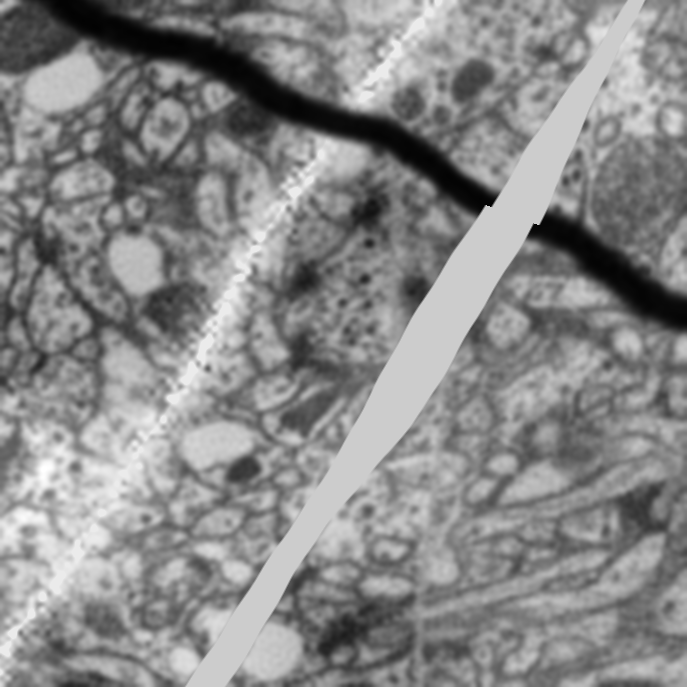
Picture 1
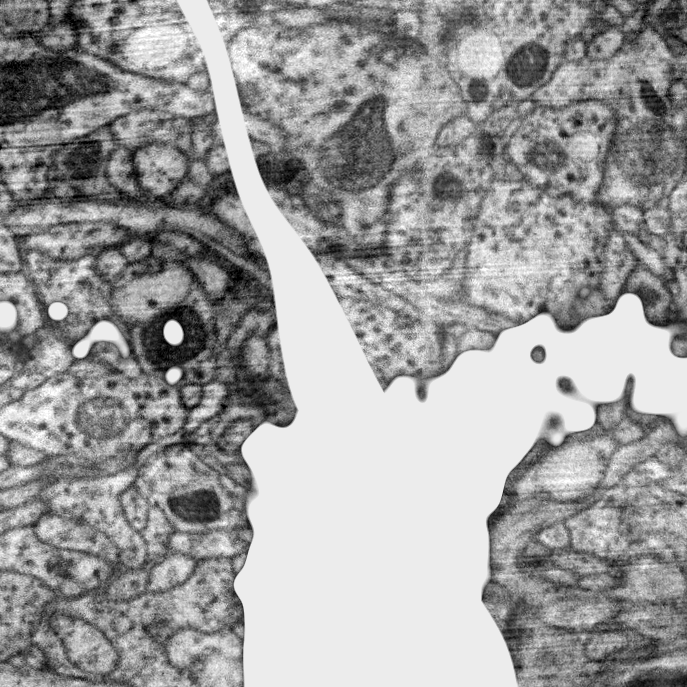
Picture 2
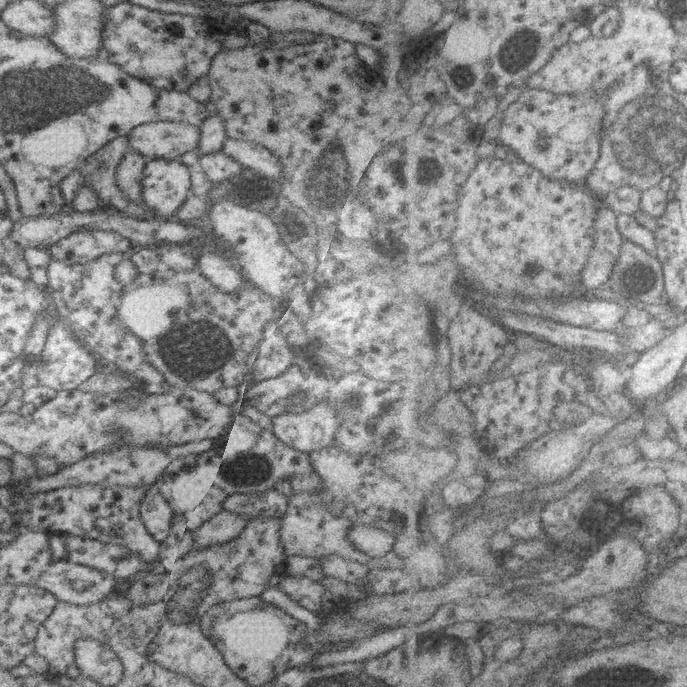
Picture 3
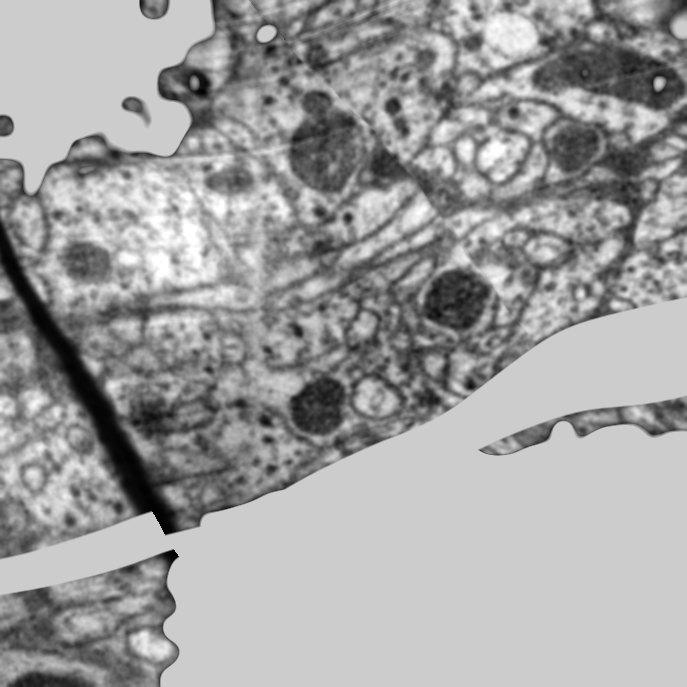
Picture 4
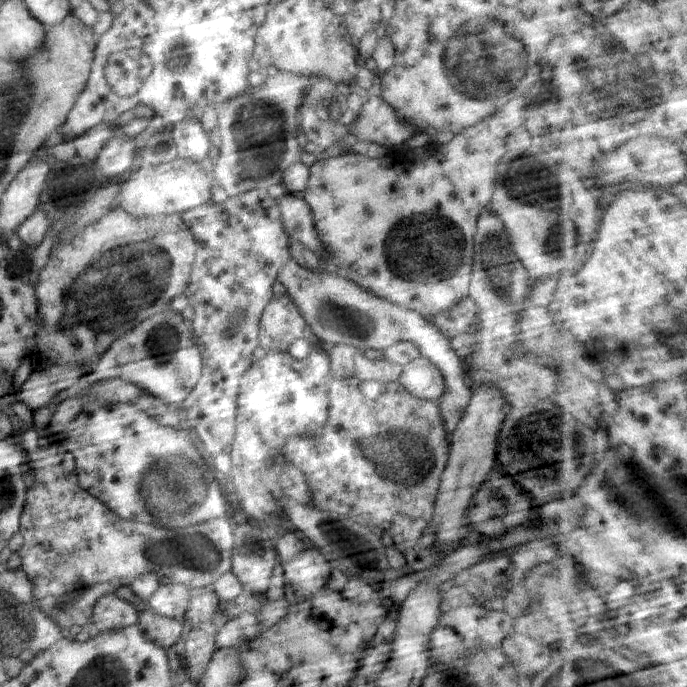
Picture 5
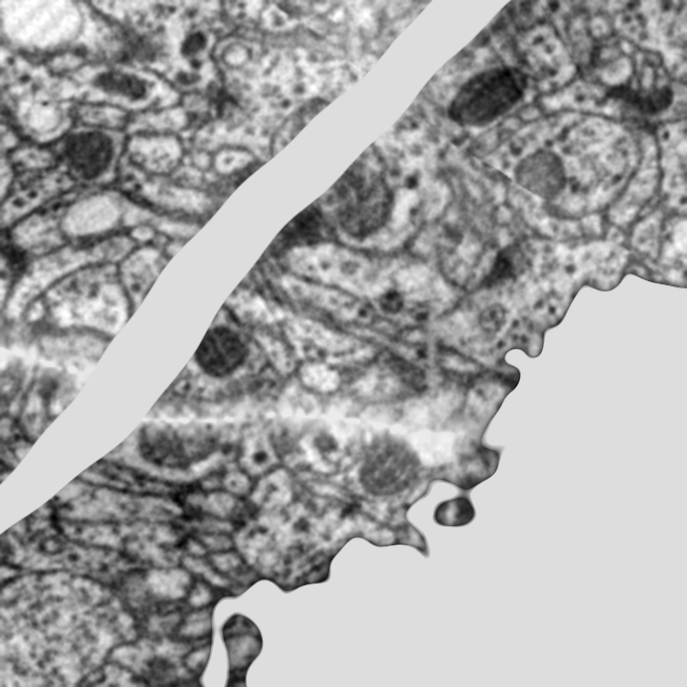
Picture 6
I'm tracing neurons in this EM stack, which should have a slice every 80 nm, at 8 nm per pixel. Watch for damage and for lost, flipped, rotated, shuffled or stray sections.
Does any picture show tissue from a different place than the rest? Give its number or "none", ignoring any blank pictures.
5

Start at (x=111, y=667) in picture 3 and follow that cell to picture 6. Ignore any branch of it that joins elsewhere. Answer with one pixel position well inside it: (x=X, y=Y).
(x=32, y=642)

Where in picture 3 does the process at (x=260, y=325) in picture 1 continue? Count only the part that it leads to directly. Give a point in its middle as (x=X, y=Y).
(x=275, y=355)

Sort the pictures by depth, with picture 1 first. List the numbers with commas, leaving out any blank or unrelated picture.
1, 3, 2, 4, 6

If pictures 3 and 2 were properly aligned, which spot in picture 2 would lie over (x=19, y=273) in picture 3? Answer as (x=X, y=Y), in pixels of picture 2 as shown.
(x=5, y=261)

